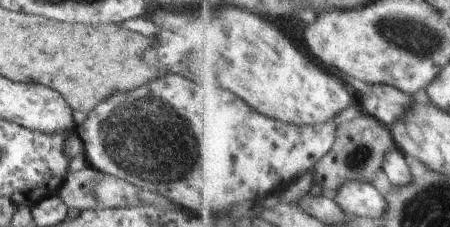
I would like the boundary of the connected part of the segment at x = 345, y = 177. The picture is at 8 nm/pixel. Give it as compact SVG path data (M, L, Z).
M360 106L352 108L351 112L345 114L341 123L337 124L337 142L333 150L322 160L317 162L314 174L309 180L321 184L323 194L337 195L341 186L345 186L351 180L371 182L377 172L383 169L383 162L387 152L399 148L390 129L376 116L371 116Z

